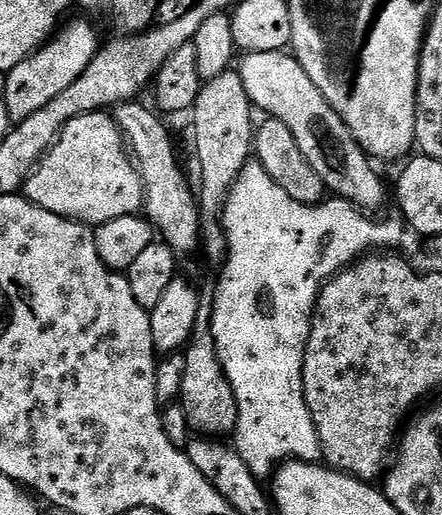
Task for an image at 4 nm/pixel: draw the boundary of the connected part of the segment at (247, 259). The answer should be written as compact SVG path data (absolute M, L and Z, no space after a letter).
M249 162L246 164L239 175L235 180L235 184L231 186L230 196L227 199L226 211L223 214L222 218L222 227L225 228L228 246L230 247L230 253L228 254L227 264L224 265L222 270L220 271L220 275L217 277L218 280L218 297L213 297L212 303L214 305L214 313L212 314L212 322L211 322L211 332L215 338L216 350L219 354L219 360L223 366L223 372L227 376L228 382L231 384L232 390L235 392L236 398L236 406L239 407L239 420L236 422L235 430L232 435L232 444L233 447L237 448L238 453L240 454L240 458L244 458L244 462L248 466L248 470L252 470L252 474L259 478L270 478L273 477L276 469L285 464L287 460L309 460L311 462L318 462L322 460L322 443L320 442L320 438L316 434L316 426L312 422L312 414L308 410L308 406L306 405L306 399L304 398L304 382L302 381L302 367L304 366L304 354L306 353L306 343L308 342L308 338L310 337L310 320L314 316L314 307L316 306L316 302L318 301L318 294L322 291L323 284L326 283L327 280L331 280L337 272L341 272L343 268L349 268L351 264L354 263L355 260L367 255L371 250L394 250L398 243L402 240L402 228L404 232L404 224L401 219L395 218L395 220L373 220L373 215L367 214L363 209L360 209L355 206L355 204L351 204L349 202L334 202L338 204L329 204L329 202L323 202L321 204L301 204L300 202L296 202L292 198L288 198L288 190L284 190L280 186L276 186L276 182L272 182L272 178L268 174L268 170L264 168L262 164L257 162Z

